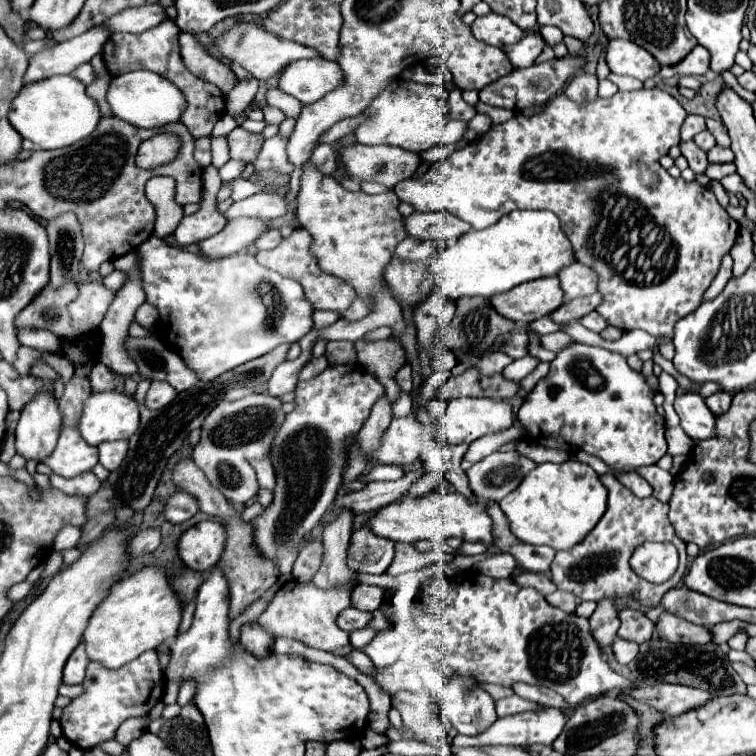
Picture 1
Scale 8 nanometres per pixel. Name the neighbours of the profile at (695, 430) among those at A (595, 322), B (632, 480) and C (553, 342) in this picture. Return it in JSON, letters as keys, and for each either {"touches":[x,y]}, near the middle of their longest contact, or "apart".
{"A":"apart","B":"apart","C":"apart"}

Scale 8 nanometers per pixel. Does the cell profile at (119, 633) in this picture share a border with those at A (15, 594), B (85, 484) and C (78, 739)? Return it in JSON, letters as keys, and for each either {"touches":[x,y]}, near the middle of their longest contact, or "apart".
{"A":"apart","B":"apart","C":{"touches":[121,666]}}

